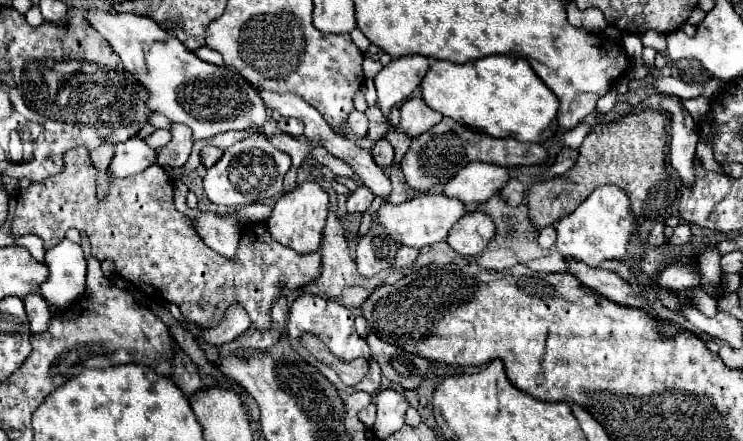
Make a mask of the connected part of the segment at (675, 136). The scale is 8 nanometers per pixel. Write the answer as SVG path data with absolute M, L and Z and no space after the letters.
M660 96L660 106L670 114L670 162L680 174L682 182L694 184L694 152L698 144L698 128L676 96Z

